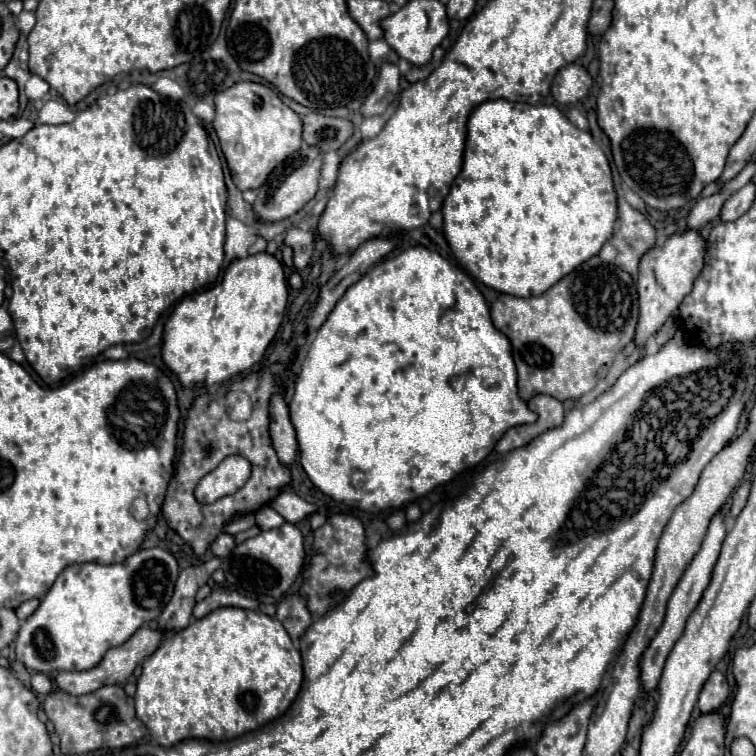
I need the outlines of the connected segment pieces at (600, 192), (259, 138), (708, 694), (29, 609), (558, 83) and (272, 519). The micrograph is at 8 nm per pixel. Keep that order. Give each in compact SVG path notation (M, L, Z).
M488 100L470 114L468 140L466 140L466 150L464 150L464 166L462 166L462 172L454 178L450 194L446 196L442 204L442 214L444 214L444 236L460 268L466 270L472 278L480 280L482 284L498 292L528 298L528 296L544 294L550 286L554 286L560 278L570 274L576 266L580 266L582 262L586 262L588 258L600 252L604 242L612 238L616 216L618 216L618 202L616 202L608 158L602 152L602 148L594 142L590 132L576 128L554 105L536 106L522 104L522 102L512 104L508 100Z
M238 82L228 90L215 94L214 130L226 158L232 180L238 190L260 188L268 174L302 146L300 116L290 110L278 94L256 82Z
M714 670L698 696L698 708L702 712L718 710L722 702L728 698L728 694L730 694L730 686L726 682L726 676L720 670Z
M34 598L34 600L26 600L24 604L20 604L20 606L16 608L16 616L24 622L24 620L26 620L26 618L28 618L36 608L38 608L38 604L40 604L40 602L38 602L36 598Z
M568 64L556 74L552 82L552 96L558 104L572 104L582 100L588 94L590 86L590 74L578 64Z
M266 506L266 508L262 508L262 510L256 512L256 524L258 524L262 530L276 528L276 526L280 526L282 522L284 522L284 518L280 518L280 514L278 514L274 508L270 508L270 506Z

